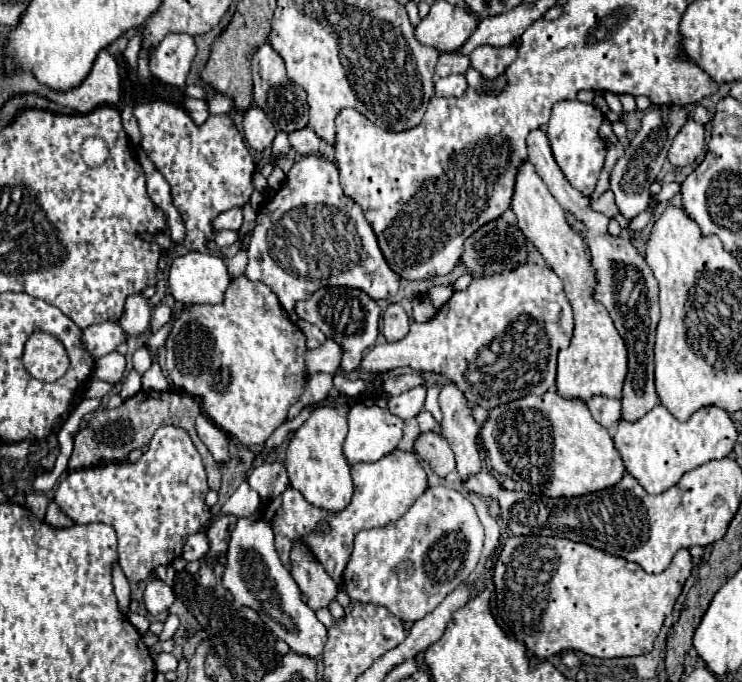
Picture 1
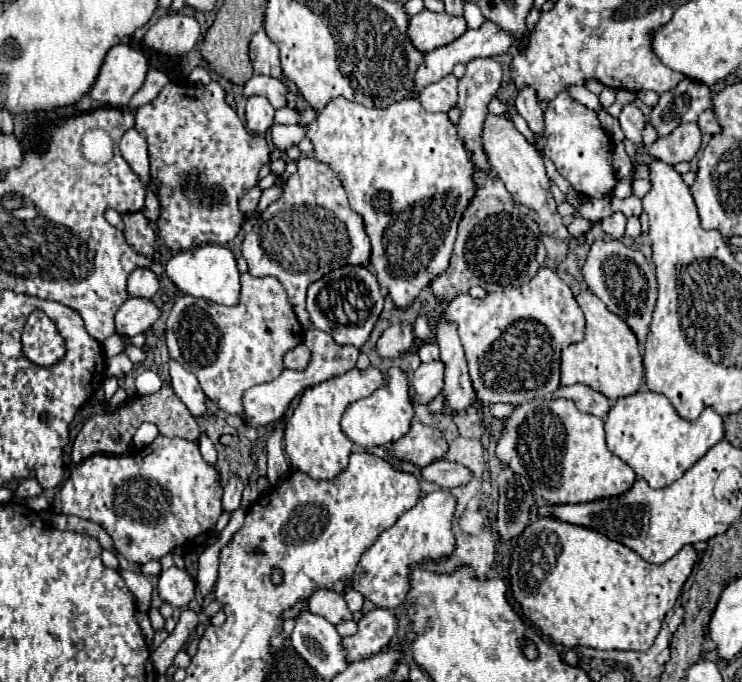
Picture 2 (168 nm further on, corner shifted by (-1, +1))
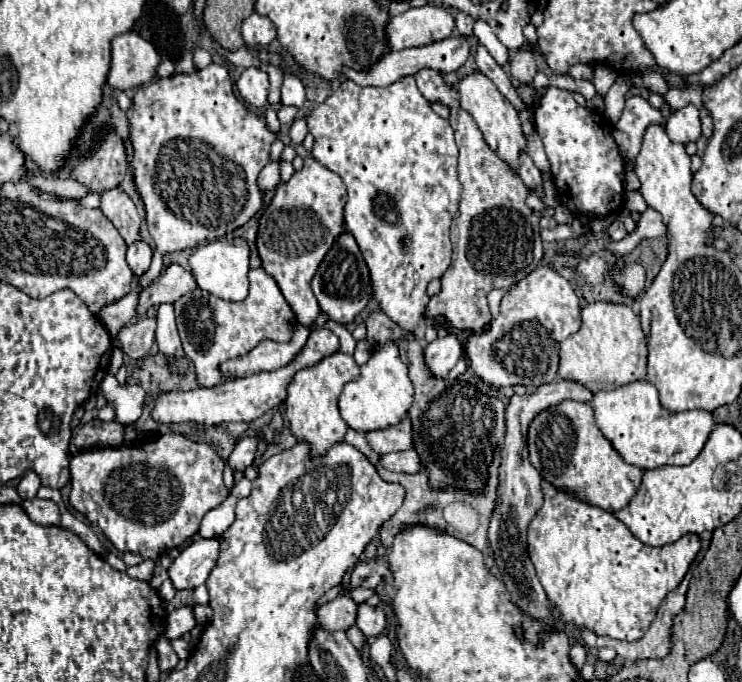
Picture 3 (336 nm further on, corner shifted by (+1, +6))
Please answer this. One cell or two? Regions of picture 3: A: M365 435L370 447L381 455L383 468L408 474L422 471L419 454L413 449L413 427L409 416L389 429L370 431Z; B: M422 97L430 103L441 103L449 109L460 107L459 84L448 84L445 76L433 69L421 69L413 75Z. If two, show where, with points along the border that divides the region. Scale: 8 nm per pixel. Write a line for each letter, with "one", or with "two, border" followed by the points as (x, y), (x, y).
A: two, border (412, 448), (388, 452), (381, 456)
B: one

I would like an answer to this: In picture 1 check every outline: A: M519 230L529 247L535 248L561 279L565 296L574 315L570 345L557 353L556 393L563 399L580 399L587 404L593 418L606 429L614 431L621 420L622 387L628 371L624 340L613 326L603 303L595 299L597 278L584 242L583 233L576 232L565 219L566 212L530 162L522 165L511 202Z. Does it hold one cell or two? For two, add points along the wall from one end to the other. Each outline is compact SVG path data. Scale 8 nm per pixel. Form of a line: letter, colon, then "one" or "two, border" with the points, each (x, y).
A: two, border (619, 399), (598, 394), (585, 401)

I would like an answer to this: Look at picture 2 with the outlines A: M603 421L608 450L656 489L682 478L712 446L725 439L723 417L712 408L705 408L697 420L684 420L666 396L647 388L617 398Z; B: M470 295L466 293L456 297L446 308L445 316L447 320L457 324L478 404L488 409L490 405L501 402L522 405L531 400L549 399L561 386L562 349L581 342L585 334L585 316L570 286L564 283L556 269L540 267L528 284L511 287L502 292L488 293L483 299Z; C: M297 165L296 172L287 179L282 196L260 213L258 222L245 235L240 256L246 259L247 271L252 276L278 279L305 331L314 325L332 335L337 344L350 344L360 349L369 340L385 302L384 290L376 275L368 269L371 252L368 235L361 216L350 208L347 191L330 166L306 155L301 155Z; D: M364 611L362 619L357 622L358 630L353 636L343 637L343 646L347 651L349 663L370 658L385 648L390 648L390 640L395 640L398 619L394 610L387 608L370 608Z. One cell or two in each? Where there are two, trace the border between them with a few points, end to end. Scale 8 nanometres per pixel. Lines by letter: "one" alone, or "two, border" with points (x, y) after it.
A: one
B: one
C: two, border (367, 267), (358, 262), (345, 263), (331, 269), (307, 288), (305, 303), (312, 325)
D: one

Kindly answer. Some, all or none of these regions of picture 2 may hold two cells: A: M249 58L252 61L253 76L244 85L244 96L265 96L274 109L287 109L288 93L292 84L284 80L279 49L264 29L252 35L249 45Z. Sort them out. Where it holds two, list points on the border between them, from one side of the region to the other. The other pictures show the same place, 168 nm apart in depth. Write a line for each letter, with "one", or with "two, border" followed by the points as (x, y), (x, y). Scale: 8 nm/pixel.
A: two, border (253, 75), (257, 73), (267, 74), (283, 79)

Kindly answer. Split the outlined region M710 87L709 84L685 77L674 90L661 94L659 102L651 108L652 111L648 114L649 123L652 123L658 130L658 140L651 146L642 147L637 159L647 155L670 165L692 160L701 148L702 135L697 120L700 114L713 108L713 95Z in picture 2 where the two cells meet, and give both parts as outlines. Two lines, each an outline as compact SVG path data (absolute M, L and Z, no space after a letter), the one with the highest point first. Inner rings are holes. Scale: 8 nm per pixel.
M685 77L674 90L661 94L659 102L651 108L652 111L648 114L648 121L656 127L659 137L668 136L676 126L685 122L697 122L700 114L713 108L713 95L710 87L709 84Z
M685 122L676 126L668 136L658 137L651 146L642 147L637 159L647 155L670 165L689 162L700 150L701 138L698 123Z

